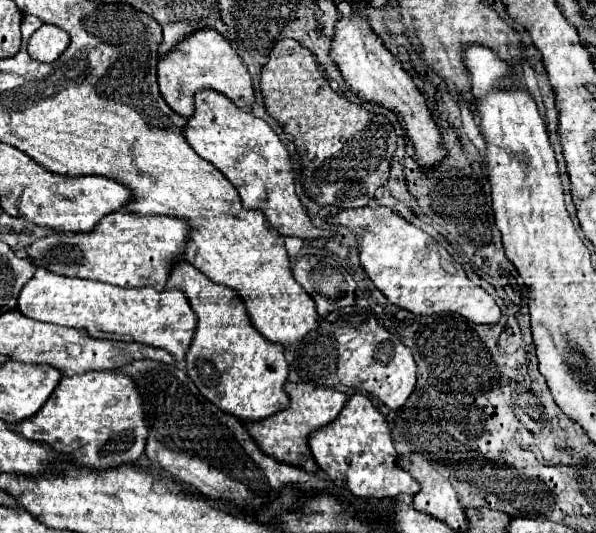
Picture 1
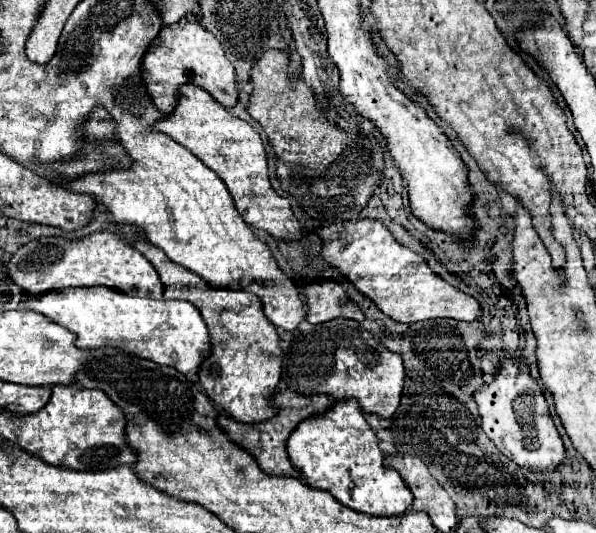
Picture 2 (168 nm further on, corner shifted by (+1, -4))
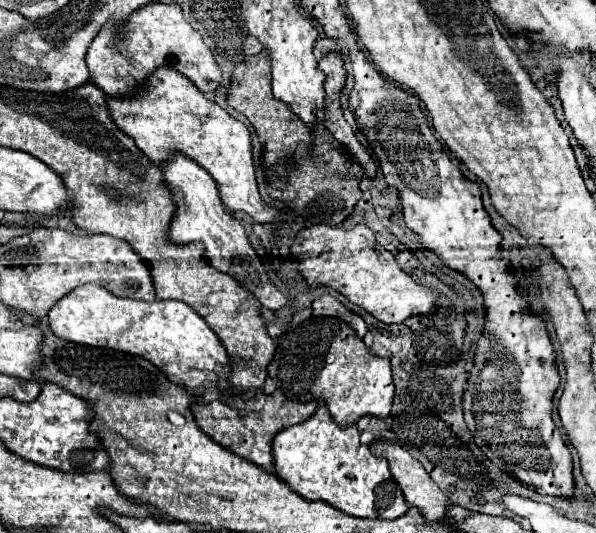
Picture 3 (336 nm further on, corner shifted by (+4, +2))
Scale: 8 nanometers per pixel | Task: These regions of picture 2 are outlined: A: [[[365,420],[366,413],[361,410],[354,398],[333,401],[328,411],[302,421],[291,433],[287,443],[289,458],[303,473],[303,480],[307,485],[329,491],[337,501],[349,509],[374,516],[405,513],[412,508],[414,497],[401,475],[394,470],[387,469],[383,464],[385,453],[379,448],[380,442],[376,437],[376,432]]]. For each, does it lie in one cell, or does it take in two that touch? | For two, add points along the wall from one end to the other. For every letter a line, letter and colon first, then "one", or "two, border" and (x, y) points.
A: one

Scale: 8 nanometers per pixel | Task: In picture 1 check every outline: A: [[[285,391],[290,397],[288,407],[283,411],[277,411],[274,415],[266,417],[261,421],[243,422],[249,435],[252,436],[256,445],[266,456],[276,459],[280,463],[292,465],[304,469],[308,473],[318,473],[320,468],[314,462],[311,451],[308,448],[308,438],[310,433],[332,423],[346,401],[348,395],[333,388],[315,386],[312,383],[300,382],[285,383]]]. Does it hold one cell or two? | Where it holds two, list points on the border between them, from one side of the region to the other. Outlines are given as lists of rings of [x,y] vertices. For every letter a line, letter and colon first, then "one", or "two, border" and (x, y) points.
A: one

